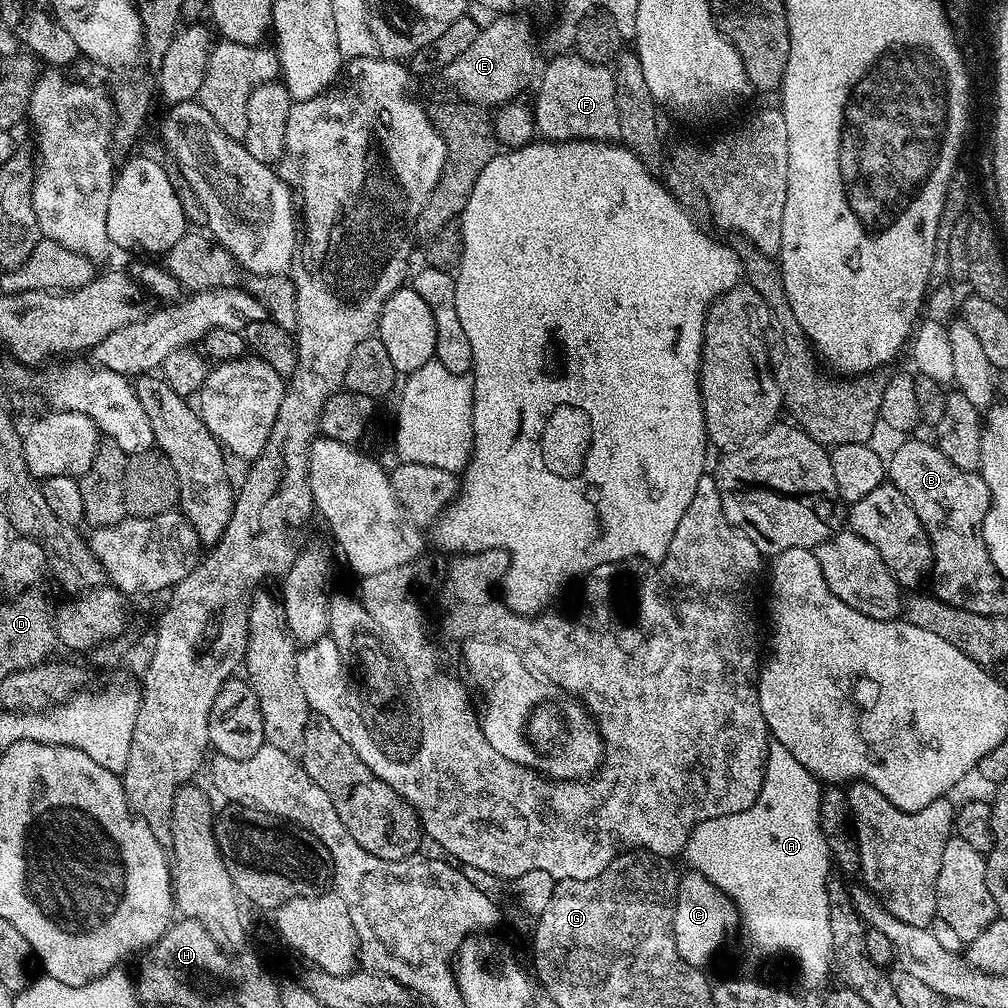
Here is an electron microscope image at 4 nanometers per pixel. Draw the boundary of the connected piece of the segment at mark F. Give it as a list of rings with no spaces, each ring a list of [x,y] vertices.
[[[556,56],[540,76],[534,104],[534,128],[548,142],[616,142],[620,139],[618,110],[614,107],[614,78],[611,67],[591,64],[581,56]]]

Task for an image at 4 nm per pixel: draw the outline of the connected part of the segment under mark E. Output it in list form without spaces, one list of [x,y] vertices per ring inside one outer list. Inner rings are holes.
[[[500,14],[493,24],[484,24],[478,38],[460,57],[446,66],[442,79],[461,101],[485,106],[503,106],[515,101],[532,76],[532,28],[520,14]]]

